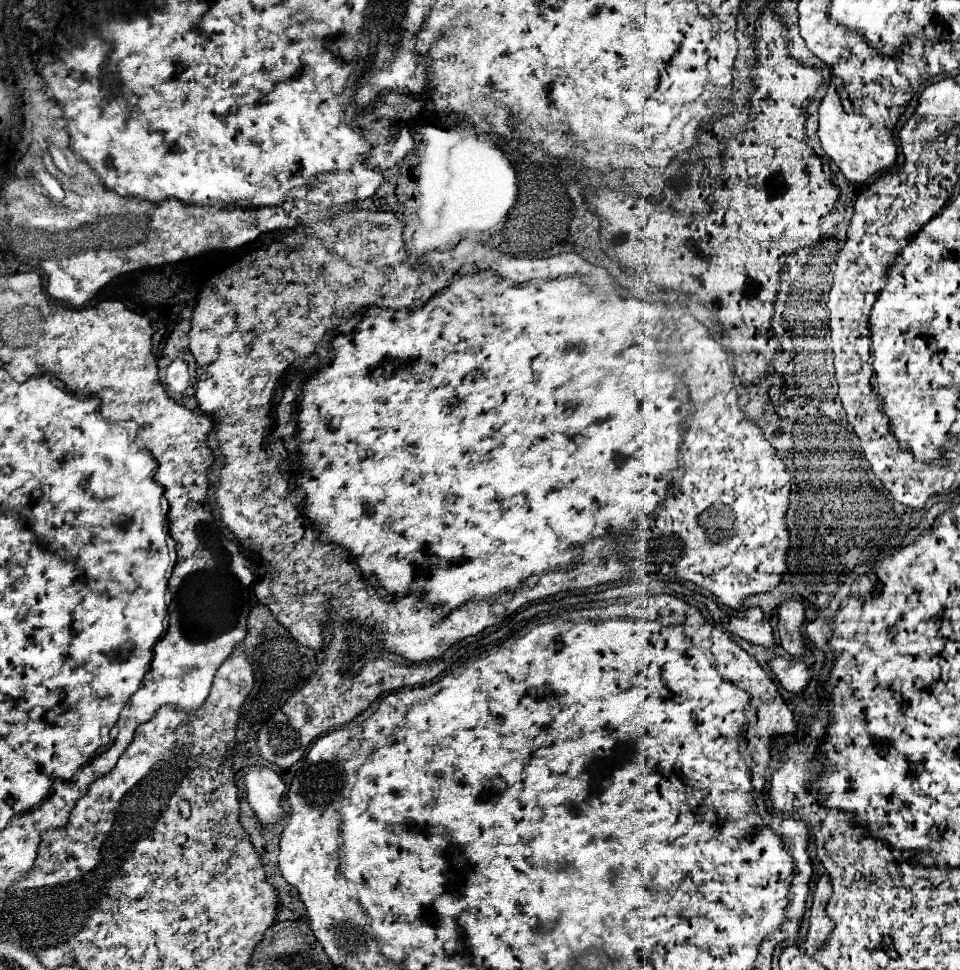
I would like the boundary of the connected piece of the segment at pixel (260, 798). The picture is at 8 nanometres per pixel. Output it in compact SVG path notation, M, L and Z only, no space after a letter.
M253 766L245 774L245 784L249 806L255 810L257 818L263 824L273 824L285 816L285 808L281 806L285 784L275 770L265 766Z

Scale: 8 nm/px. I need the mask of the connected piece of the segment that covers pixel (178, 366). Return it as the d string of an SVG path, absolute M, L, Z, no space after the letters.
M173 360L169 364L165 384L171 392L183 392L189 386L189 368L183 360Z

